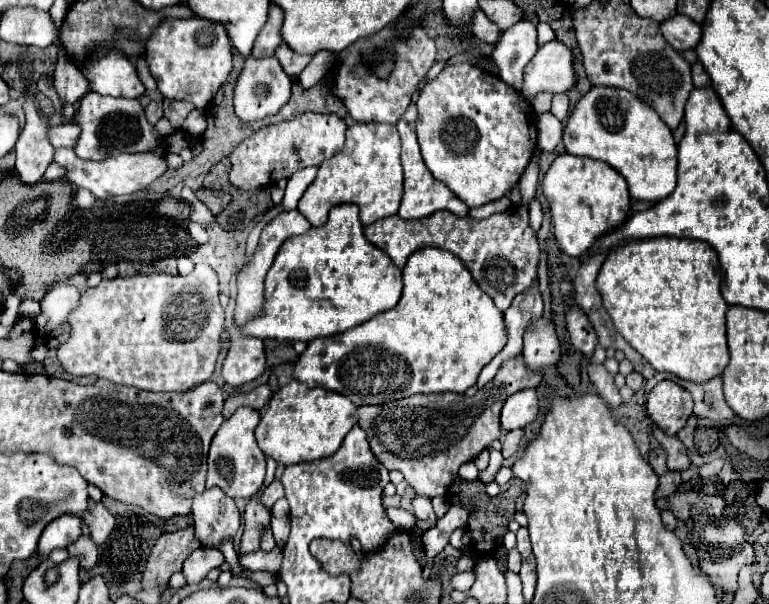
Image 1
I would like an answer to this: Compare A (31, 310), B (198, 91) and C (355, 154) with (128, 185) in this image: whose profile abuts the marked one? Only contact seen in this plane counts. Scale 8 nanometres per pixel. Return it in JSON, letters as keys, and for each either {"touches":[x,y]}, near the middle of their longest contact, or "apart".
{"A":"apart","B":"apart","C":"apart"}

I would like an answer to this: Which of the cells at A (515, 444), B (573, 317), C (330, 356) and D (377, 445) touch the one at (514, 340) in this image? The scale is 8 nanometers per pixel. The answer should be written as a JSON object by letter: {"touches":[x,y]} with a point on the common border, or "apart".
{"A":"apart","B":"apart","C":{"touches":[497,352]},"D":{"touches":[499,370]}}

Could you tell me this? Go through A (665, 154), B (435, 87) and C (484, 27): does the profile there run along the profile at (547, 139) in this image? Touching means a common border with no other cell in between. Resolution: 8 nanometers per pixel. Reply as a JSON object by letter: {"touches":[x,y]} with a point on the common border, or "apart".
{"A":{"touches":[562,130]},"B":{"touches":[536,133]},"C":"apart"}

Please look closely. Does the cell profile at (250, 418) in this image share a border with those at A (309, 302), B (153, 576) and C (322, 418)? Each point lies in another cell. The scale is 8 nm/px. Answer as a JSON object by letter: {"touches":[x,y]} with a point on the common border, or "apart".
{"A":"apart","B":"apart","C":{"touches":[256,439]}}

